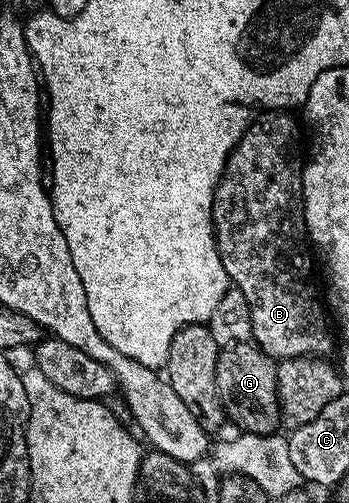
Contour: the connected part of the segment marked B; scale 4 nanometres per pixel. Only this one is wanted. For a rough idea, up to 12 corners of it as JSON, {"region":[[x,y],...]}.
{"region":[[254,119],[213,195],[229,282],[275,362],[324,357],[301,132]]}

